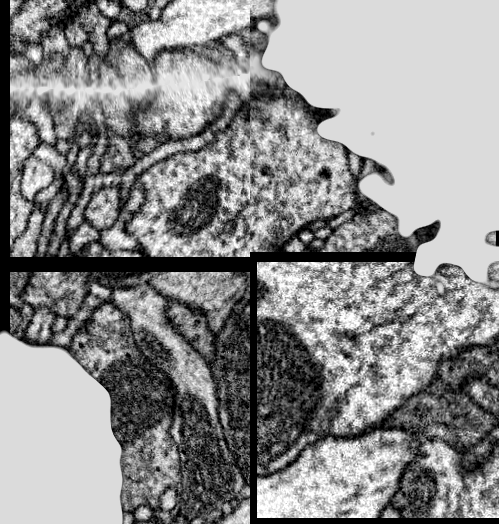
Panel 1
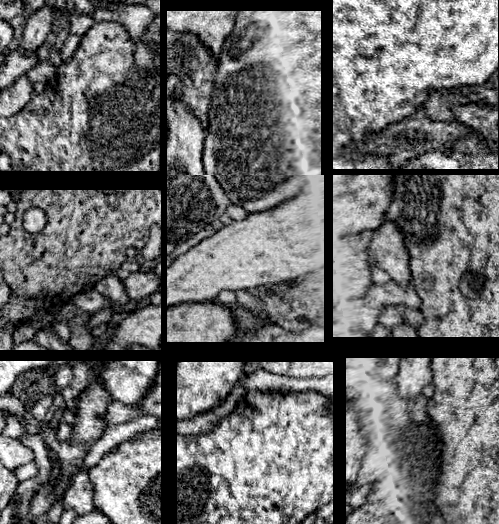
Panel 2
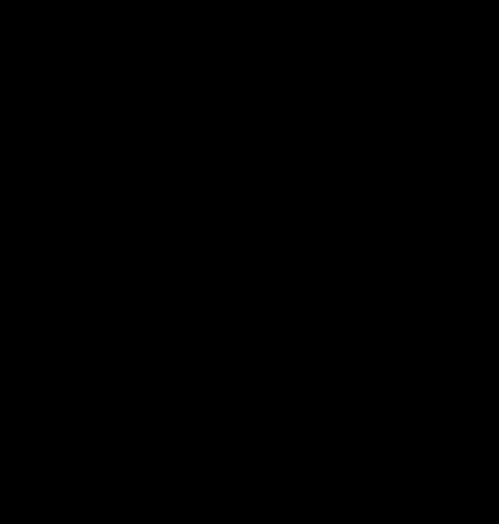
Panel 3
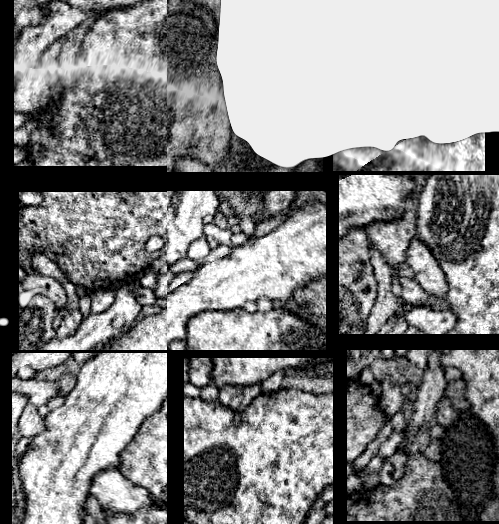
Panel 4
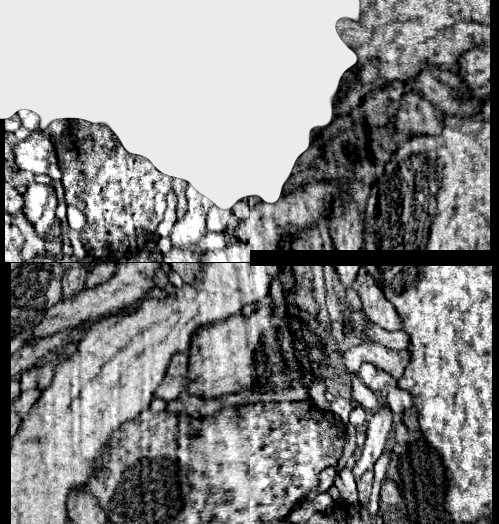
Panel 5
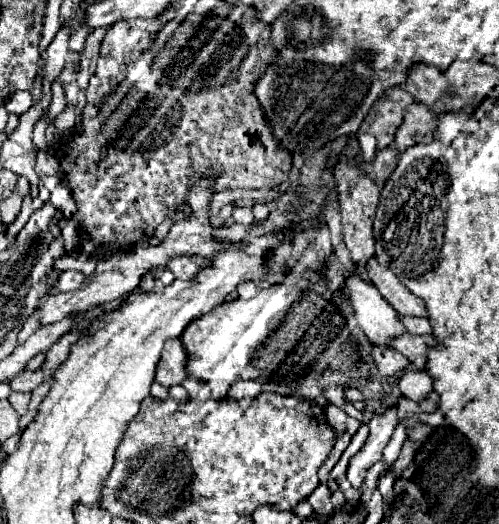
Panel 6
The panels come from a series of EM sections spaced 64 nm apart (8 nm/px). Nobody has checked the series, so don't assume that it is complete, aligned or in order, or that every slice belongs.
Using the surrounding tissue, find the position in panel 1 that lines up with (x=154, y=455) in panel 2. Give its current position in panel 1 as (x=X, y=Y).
(x=178, y=167)

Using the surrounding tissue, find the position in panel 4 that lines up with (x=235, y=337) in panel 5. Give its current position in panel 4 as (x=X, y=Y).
(x=238, y=328)

